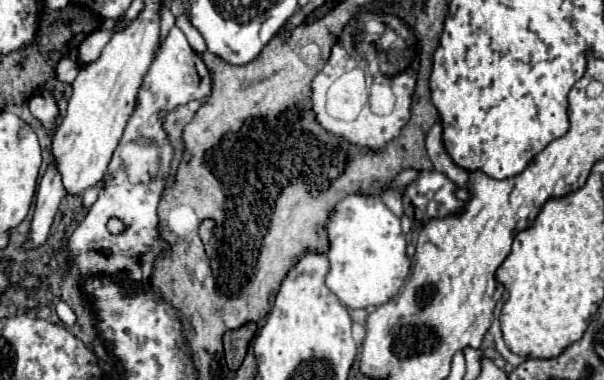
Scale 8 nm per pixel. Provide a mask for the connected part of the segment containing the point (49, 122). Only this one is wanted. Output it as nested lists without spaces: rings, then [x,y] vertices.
[[[41,89],[29,99],[29,111],[47,131],[55,131],[55,123],[59,117],[59,105],[49,89]]]

